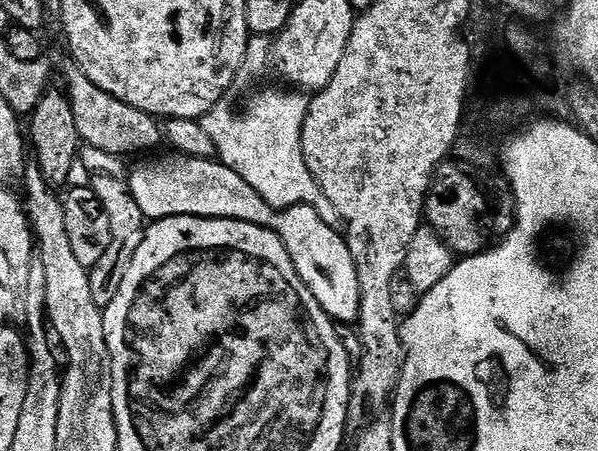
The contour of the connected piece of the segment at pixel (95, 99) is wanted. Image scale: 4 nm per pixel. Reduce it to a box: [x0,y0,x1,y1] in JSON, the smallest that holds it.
[65,66,164,158]

